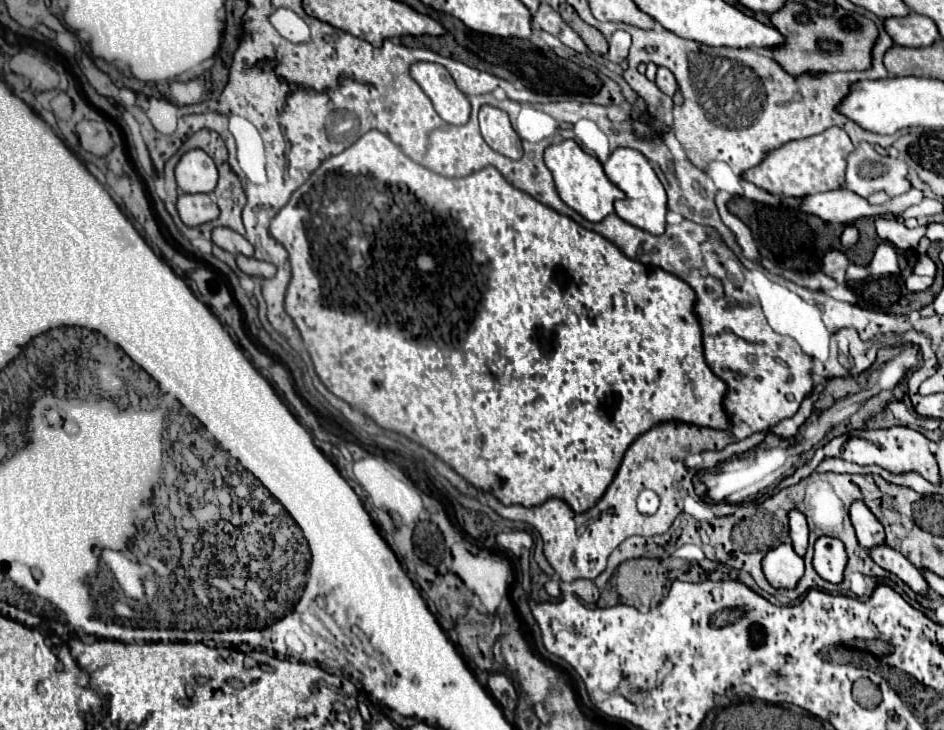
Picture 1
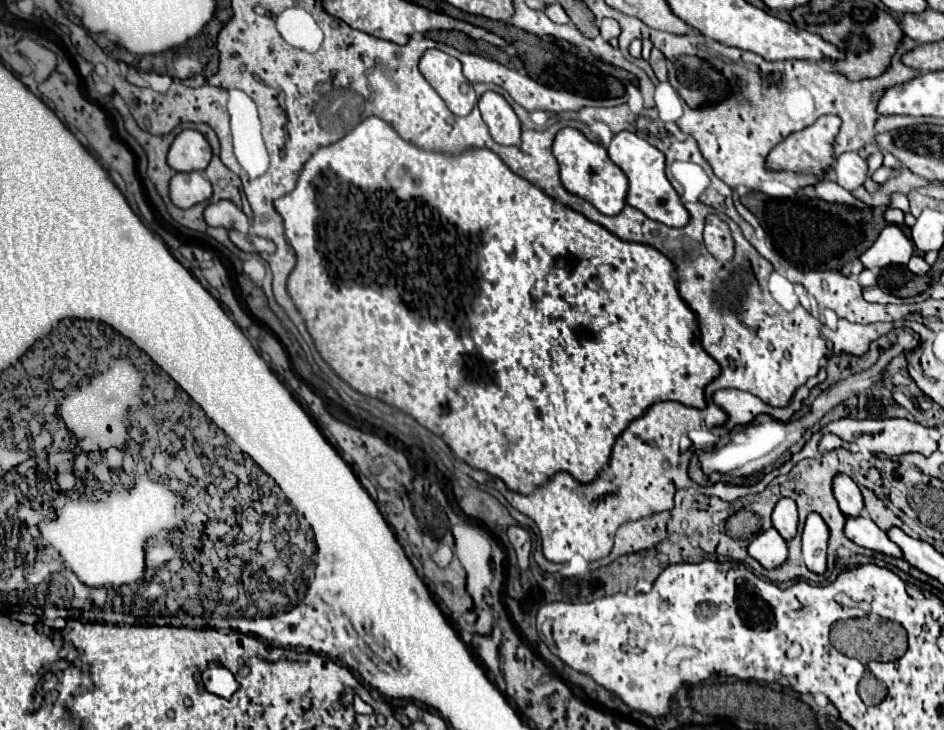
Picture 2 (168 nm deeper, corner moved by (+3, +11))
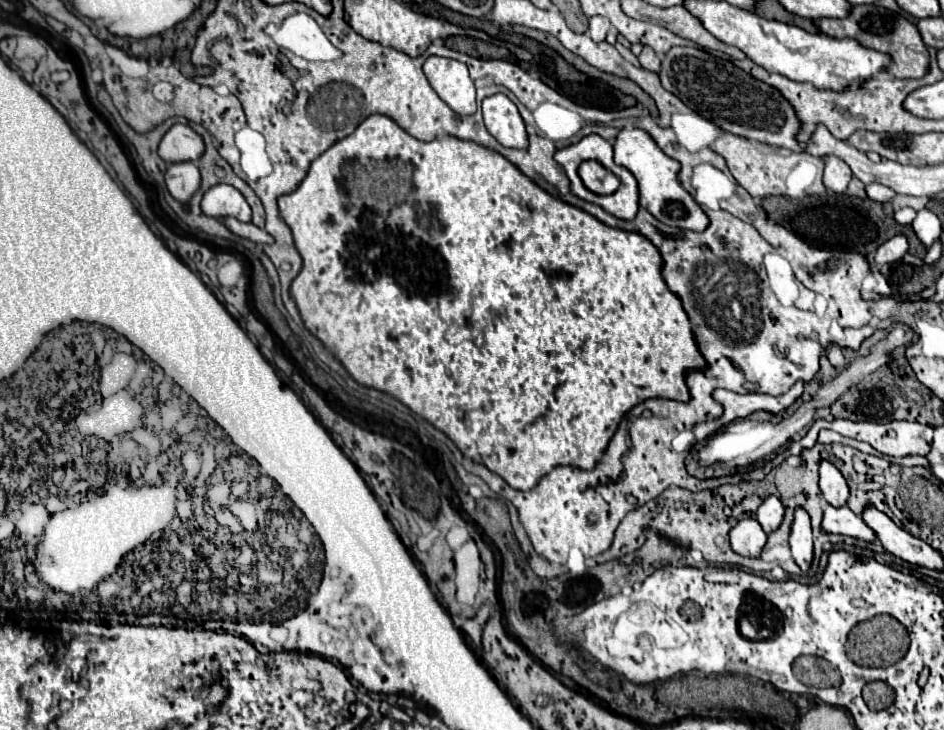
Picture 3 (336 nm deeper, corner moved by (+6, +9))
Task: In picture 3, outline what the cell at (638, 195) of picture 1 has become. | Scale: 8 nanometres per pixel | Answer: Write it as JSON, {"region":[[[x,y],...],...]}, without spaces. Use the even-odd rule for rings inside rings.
{"region":[[[623,127],[615,139],[613,145],[615,151],[615,163],[629,169],[639,185],[639,205],[647,209],[657,221],[679,227],[679,229],[691,229],[691,231],[703,231],[709,223],[703,209],[695,203],[695,199],[681,187],[677,179],[679,163],[671,157],[667,157],[655,141],[637,127]]]}

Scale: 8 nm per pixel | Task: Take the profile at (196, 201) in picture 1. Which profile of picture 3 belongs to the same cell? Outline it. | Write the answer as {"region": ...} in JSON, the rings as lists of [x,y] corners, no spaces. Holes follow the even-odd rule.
{"region":[[[183,161],[183,163],[173,163],[167,173],[165,173],[165,183],[169,193],[181,201],[187,203],[201,187],[201,177],[199,177],[199,169],[195,167],[195,163],[191,161]]]}

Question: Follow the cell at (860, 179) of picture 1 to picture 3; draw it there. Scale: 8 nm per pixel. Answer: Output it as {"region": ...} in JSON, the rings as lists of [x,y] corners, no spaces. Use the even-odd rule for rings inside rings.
{"region":[[[829,155],[827,159],[827,165],[825,165],[825,175],[823,175],[823,183],[829,191],[835,191],[835,193],[843,193],[847,189],[847,183],[851,179],[851,169],[849,165],[839,159],[839,157],[833,157]]]}

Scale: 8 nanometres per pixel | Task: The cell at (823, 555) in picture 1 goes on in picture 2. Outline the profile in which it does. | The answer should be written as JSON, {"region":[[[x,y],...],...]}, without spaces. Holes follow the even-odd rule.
{"region":[[[810,513],[802,531],[802,559],[812,573],[826,571],[828,527],[818,513]]]}

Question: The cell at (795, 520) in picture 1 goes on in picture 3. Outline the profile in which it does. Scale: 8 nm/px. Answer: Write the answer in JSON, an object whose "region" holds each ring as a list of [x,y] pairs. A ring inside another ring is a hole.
{"region":[[[771,495],[767,497],[761,507],[757,509],[757,521],[761,523],[765,533],[773,533],[779,529],[779,525],[783,523],[783,515],[785,515],[785,507],[781,503],[779,497]]]}

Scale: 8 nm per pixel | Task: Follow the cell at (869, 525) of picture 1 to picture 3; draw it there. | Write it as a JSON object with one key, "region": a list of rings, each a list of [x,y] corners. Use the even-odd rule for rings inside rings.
{"region":[[[823,461],[819,467],[819,489],[825,497],[825,501],[833,507],[843,507],[847,505],[849,499],[849,485],[841,471],[831,465],[829,461]]]}

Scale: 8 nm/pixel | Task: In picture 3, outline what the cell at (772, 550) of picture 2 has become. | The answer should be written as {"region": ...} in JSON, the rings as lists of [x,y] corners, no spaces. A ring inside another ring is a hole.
{"region":[[[743,519],[739,521],[731,533],[731,547],[735,553],[743,557],[761,557],[763,547],[767,543],[767,533],[759,525],[757,519]]]}

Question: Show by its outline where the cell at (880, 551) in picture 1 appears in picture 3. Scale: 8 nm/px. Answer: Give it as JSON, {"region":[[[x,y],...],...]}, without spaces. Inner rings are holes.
{"region":[[[827,505],[823,511],[823,529],[827,533],[839,533],[839,535],[849,535],[867,543],[877,541],[877,537],[873,535],[873,531],[869,531],[869,525],[855,515],[849,507],[831,507]]]}

